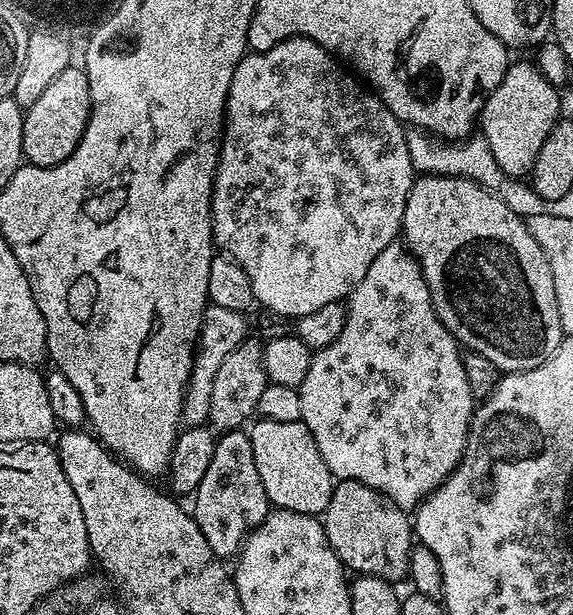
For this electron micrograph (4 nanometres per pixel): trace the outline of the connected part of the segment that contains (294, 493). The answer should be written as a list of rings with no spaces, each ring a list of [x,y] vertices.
[[[256,419],[251,425],[248,438],[254,447],[254,463],[269,502],[286,511],[323,515],[330,503],[334,478],[318,451],[318,443],[314,443],[314,435],[310,435],[303,421],[274,423]]]

